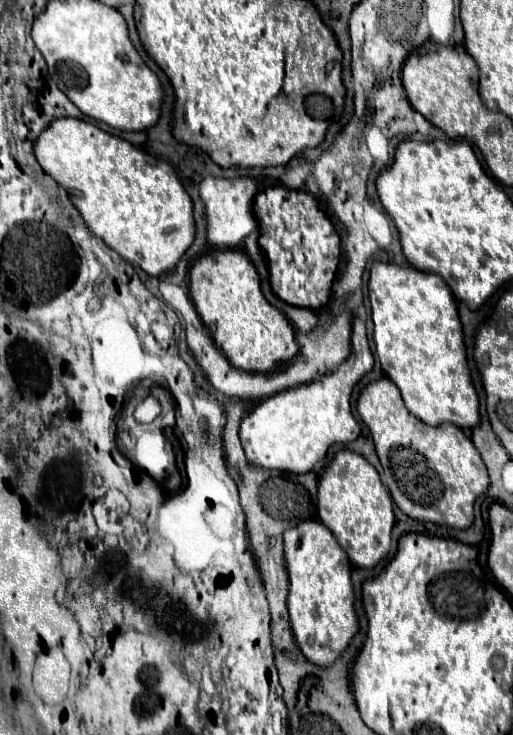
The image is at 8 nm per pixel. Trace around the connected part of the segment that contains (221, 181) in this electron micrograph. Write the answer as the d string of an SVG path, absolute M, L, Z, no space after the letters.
M208 176L208 184L206 184L206 180L204 180L204 184L200 186L200 196L202 196L204 204L206 204L206 218L208 218L208 242L210 242L212 246L216 246L216 248L236 248L238 244L242 244L242 242L244 242L244 238L246 238L252 230L256 230L256 228L258 228L258 220L254 220L254 208L252 208L252 204L254 204L254 196L256 196L258 188L260 188L260 184L258 184L252 176L234 176L234 178L214 178L214 176Z

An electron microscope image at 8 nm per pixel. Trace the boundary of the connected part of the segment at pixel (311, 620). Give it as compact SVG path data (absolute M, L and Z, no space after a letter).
M304 520L302 524L284 532L284 556L286 556L286 568L290 580L288 612L290 612L290 624L292 624L296 644L312 664L328 668L328 664L334 664L334 660L348 648L348 644L352 642L352 638L360 628L354 610L354 590L350 580L352 564L346 552L342 552L340 544L334 540L334 534L318 520Z

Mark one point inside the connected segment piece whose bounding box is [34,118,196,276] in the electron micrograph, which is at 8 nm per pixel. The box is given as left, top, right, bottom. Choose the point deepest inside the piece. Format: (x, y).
(136, 204)

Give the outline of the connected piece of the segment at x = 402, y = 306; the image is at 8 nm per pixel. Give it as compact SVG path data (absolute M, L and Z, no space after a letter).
M374 262L368 290L376 354L386 376L400 388L406 408L428 426L450 422L462 430L476 428L482 422L480 402L472 384L462 322L450 286L438 274Z

